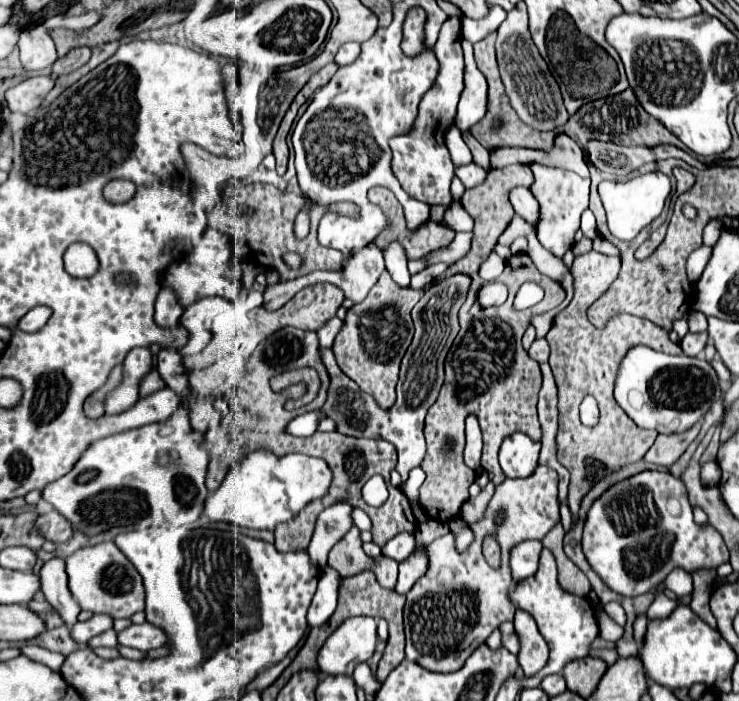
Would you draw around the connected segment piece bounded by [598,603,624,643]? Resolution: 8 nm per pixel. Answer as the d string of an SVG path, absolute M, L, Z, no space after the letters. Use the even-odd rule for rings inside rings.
M599 603L599 634L603 639L609 642L617 642L623 635L623 627L616 624L610 617L602 610L602 604Z

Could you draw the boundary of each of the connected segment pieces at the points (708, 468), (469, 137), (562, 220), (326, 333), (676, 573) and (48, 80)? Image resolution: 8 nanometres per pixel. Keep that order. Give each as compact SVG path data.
M707 462L701 468L701 482L705 486L717 486L721 480L721 468L717 462Z
M469 130L463 132L463 140L465 140L465 144L469 146L469 150L473 152L473 162L479 164L479 166L483 166L485 170L489 170L489 150L485 150L485 148L475 140L475 136L473 136Z
M533 164L531 170L535 176L531 192L539 200L539 206L541 206L537 238L549 252L553 252L555 256L563 256L573 246L573 236L579 230L581 212L589 206L589 180L577 176L575 172L547 168L541 164Z
M331 318L331 320L329 320L325 326L321 326L321 330L317 330L319 340L323 340L323 342L333 340L333 338L339 334L341 326L343 326L343 320L339 320L339 318Z
M675 568L665 580L663 584L657 588L657 594L665 592L665 590L675 590L677 596L685 596L685 594L691 594L693 592L693 580L691 580L691 574L681 570L681 568Z
M51 74L35 76L35 78L27 78L25 82L9 88L5 98L13 112L27 114L29 110L35 110L41 106L41 102L45 100L45 96L49 94L49 90L53 86L55 86L55 76L51 76Z

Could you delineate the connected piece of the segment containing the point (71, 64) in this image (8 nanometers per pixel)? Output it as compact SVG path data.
M87 46L71 50L67 56L59 58L59 60L53 64L53 74L55 74L55 76L63 76L63 74L69 74L69 72L85 66L85 64L89 62L89 58L91 58L91 52L93 52L93 50L87 48Z

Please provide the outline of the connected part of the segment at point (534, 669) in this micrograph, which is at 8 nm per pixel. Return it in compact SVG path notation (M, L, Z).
M515 612L515 630L521 638L521 650L519 650L519 666L523 668L525 676L535 676L549 660L549 648L543 636L537 630L535 620L523 612Z

